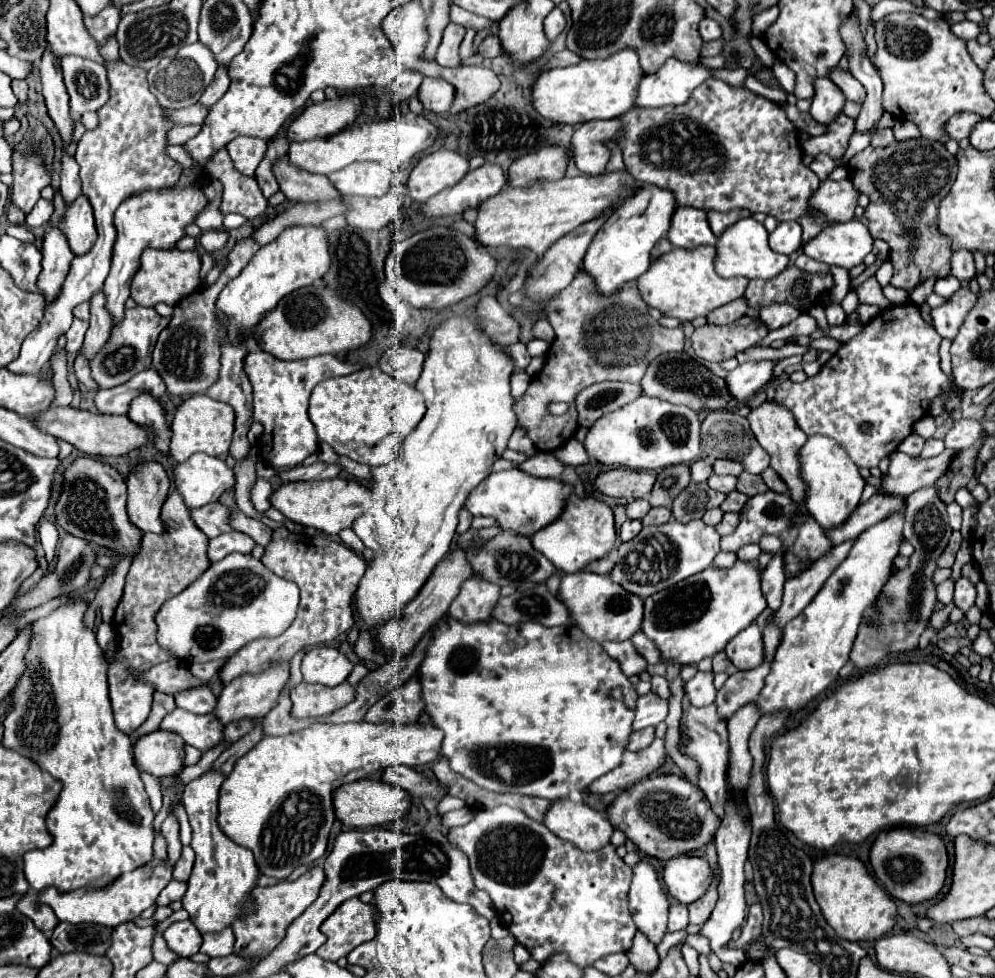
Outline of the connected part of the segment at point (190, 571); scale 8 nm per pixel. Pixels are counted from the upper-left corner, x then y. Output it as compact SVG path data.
M176 489L164 501L160 519L164 523L162 533L142 535L142 549L130 565L130 571L126 575L124 595L112 617L112 627L118 637L116 639L118 647L116 647L114 661L110 663L108 669L108 687L110 687L110 703L112 703L116 727L126 735L130 735L148 719L152 697L156 693L152 683L136 677L136 671L144 673L158 663L178 659L172 651L158 645L156 641L158 627L154 617L164 605L164 601L180 595L190 583L194 583L196 577L200 577L210 567L210 559L206 555L208 537L196 527L188 507L184 507L184 501L180 499L180 493Z

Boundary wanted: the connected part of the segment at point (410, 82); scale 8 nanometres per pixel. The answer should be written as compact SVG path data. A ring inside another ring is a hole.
M404 71L392 85L388 85L388 93L394 95L398 101L408 101L420 87L422 75L416 71Z

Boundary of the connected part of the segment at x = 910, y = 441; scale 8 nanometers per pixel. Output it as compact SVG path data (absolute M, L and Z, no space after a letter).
M912 433L912 435L908 435L908 437L900 443L898 451L904 451L904 453L908 453L908 455L920 455L920 453L922 453L922 447L924 447L924 439L922 439L920 435Z

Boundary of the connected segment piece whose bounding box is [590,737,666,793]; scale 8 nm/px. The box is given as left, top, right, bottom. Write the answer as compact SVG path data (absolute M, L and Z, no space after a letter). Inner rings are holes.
M654 739L650 747L642 751L626 751L624 763L616 767L616 771L610 771L608 775L596 779L596 783L590 785L590 791L594 793L610 793L618 789L626 789L646 777L656 775L656 771L664 765L666 751L664 751L664 739Z

